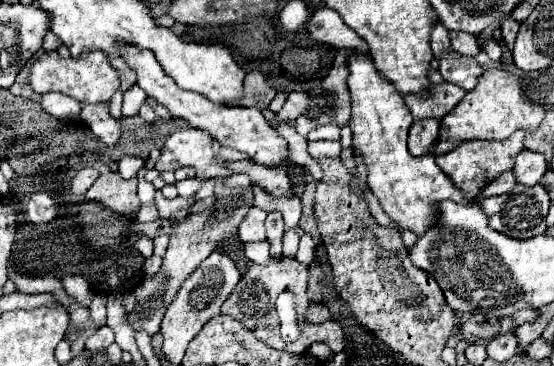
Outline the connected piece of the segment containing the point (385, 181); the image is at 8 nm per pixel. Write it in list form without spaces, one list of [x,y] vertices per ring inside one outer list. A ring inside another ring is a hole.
[[[347,50],[347,68],[349,68],[349,90],[351,90],[351,130],[353,130],[353,150],[363,158],[363,164],[367,168],[367,184],[371,192],[379,198],[383,210],[401,226],[409,228],[417,236],[427,232],[427,228],[437,220],[437,204],[441,200],[455,200],[455,202],[475,202],[475,200],[463,200],[455,188],[451,188],[451,180],[439,172],[439,166],[435,164],[435,156],[411,156],[407,150],[407,132],[413,124],[413,116],[403,104],[401,96],[395,94],[395,88],[385,82],[379,72],[373,66],[373,60],[365,56],[361,50]]]

